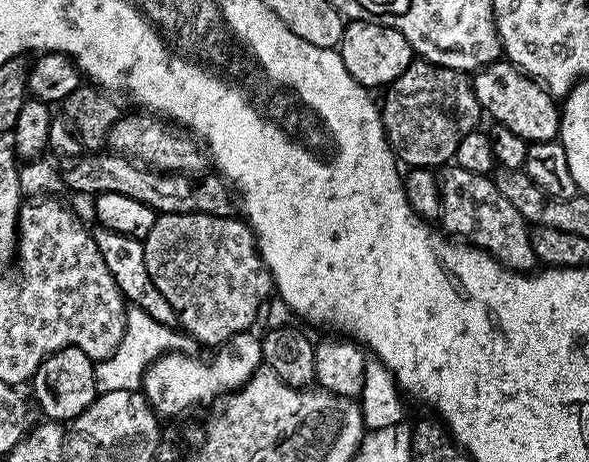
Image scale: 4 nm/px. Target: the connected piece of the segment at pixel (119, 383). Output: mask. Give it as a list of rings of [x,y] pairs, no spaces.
[[[132,306],[127,311],[127,326],[118,348],[111,357],[101,359],[95,368],[96,388],[101,394],[119,390],[140,390],[145,371],[157,359],[171,352],[192,354],[198,348],[195,339],[189,338],[175,327],[158,324],[153,317],[146,315],[141,309]]]

